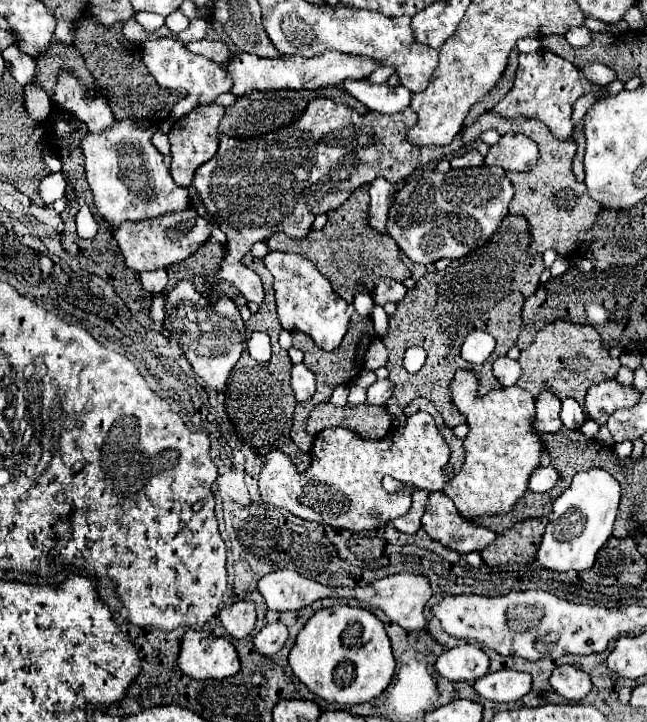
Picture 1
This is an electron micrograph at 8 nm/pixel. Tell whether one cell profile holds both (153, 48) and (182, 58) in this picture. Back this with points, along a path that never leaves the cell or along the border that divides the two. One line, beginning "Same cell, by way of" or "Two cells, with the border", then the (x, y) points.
Same cell, by way of (168, 55)

